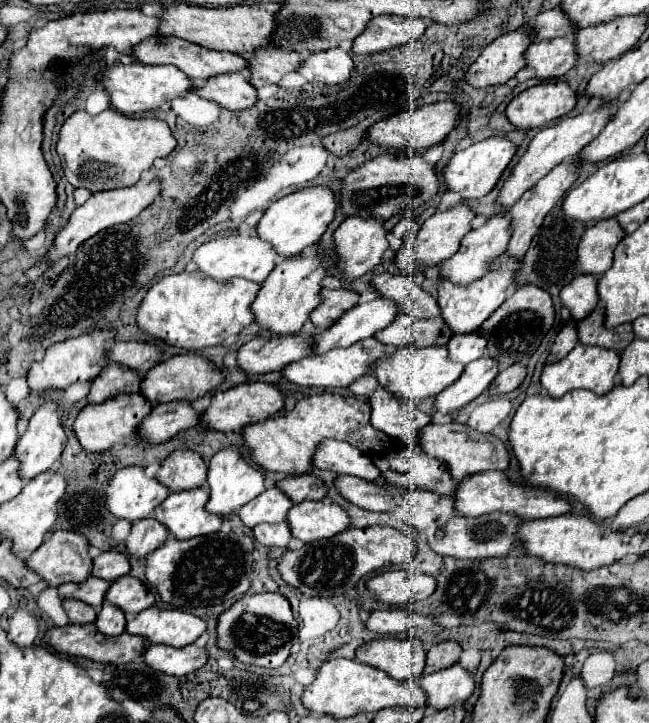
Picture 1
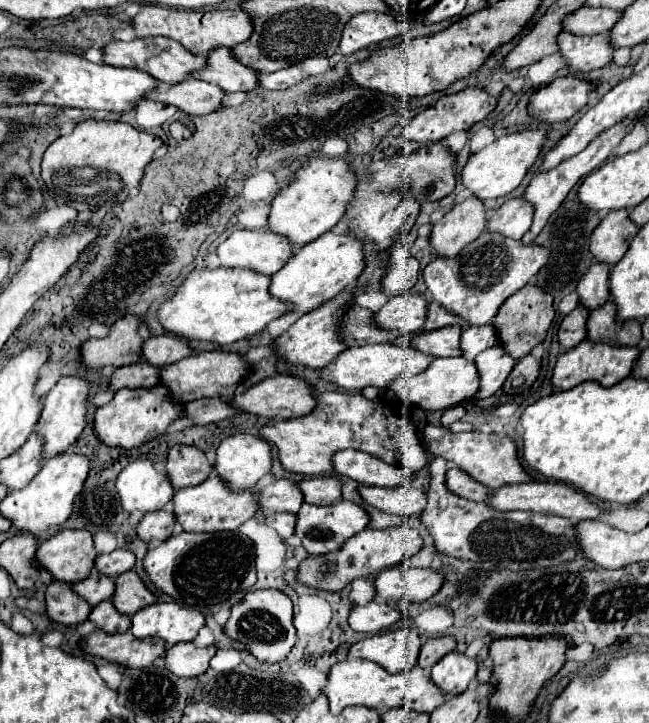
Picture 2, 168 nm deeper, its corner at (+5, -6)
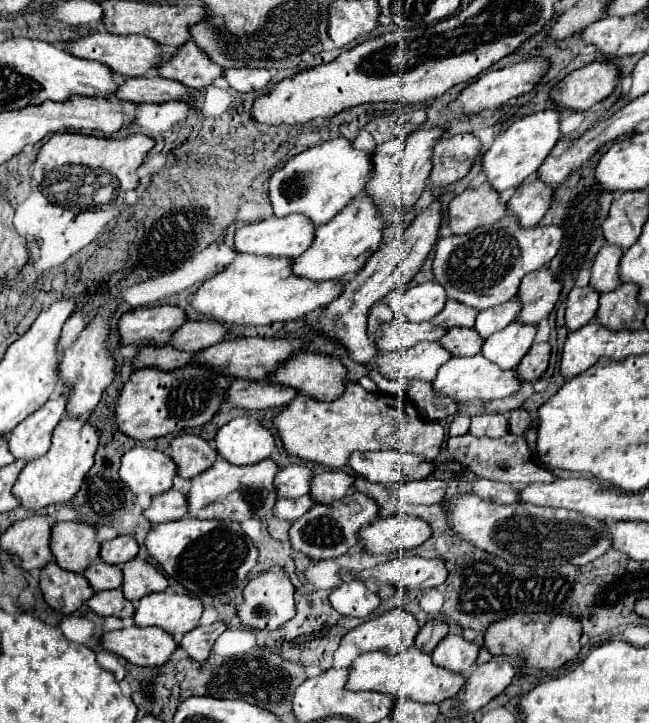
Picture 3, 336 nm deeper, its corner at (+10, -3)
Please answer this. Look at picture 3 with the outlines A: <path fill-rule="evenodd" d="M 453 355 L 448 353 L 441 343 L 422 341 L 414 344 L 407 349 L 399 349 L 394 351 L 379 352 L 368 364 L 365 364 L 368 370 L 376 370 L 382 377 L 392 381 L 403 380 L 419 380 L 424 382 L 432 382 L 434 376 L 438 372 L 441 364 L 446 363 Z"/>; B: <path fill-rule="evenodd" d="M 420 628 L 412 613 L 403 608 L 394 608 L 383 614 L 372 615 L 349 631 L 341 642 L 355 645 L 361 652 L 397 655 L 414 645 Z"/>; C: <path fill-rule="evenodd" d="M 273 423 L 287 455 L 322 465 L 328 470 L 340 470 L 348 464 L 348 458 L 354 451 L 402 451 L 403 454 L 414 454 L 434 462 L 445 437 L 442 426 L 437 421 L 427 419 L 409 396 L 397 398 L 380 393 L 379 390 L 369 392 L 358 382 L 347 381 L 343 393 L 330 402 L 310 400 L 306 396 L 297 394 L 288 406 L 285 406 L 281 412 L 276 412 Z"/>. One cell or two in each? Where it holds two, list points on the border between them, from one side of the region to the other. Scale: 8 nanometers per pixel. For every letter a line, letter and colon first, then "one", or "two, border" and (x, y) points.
A: one
B: one
C: one

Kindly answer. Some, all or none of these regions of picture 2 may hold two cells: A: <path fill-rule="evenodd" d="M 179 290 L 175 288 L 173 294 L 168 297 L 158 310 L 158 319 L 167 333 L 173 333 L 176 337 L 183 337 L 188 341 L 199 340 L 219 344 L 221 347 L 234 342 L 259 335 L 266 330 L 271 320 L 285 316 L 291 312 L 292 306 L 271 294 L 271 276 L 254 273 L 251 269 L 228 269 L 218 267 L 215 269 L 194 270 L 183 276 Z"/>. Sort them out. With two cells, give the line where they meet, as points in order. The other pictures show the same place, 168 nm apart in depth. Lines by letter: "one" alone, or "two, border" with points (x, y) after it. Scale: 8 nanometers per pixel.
A: one

